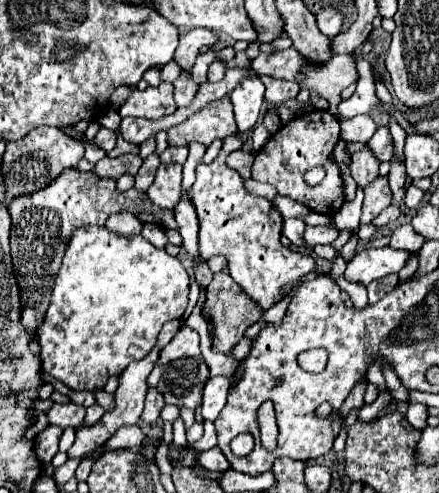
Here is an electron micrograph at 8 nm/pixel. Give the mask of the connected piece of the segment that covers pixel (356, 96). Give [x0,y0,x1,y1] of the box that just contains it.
[338,56,384,118]

